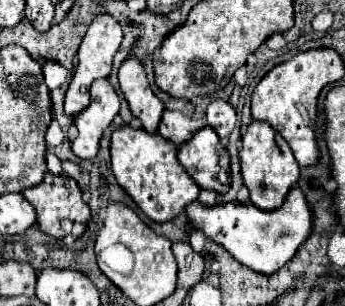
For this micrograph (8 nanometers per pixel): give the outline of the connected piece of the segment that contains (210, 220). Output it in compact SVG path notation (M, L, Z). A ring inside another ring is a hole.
M293 188L285 202L277 210L259 210L253 204L229 202L217 206L205 206L199 200L191 202L187 208L187 226L189 230L199 230L205 238L223 246L237 262L249 266L261 274L273 274L289 262L295 250L303 244L303 238L311 232L311 210L305 202L305 196L299 188Z

